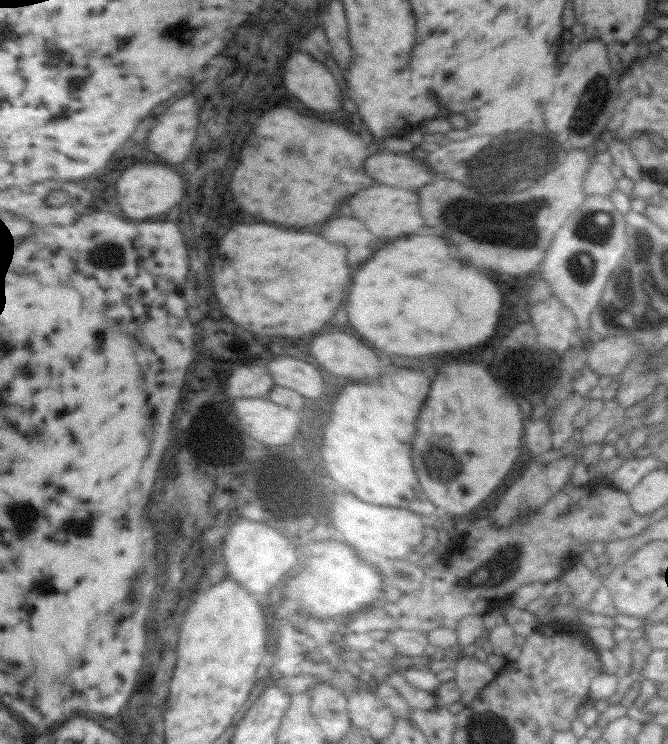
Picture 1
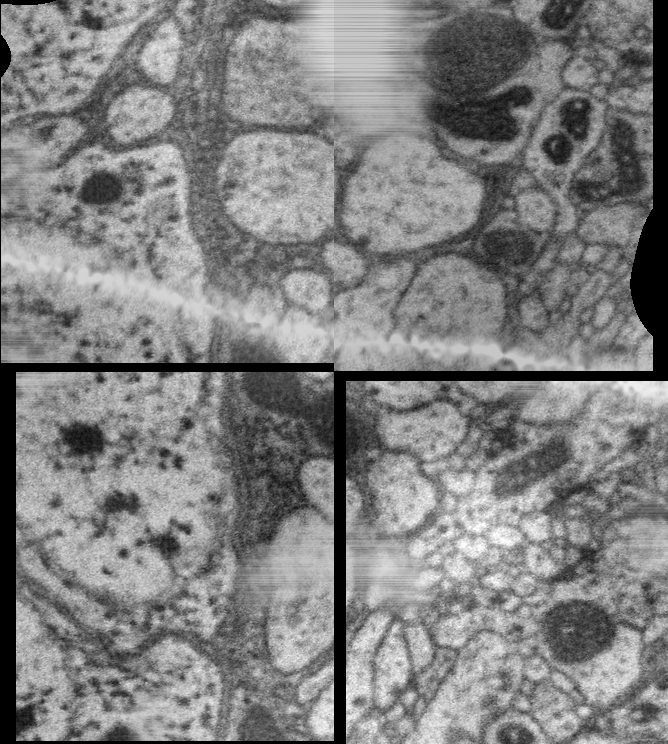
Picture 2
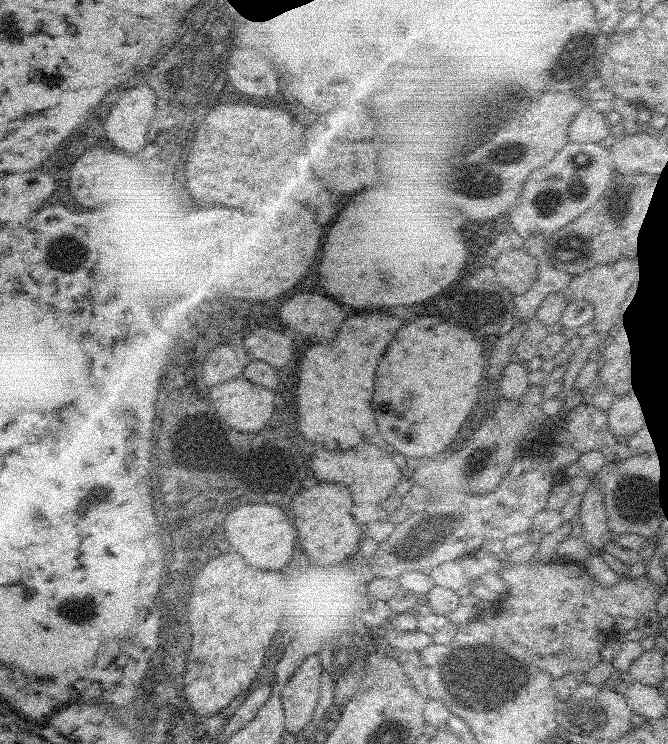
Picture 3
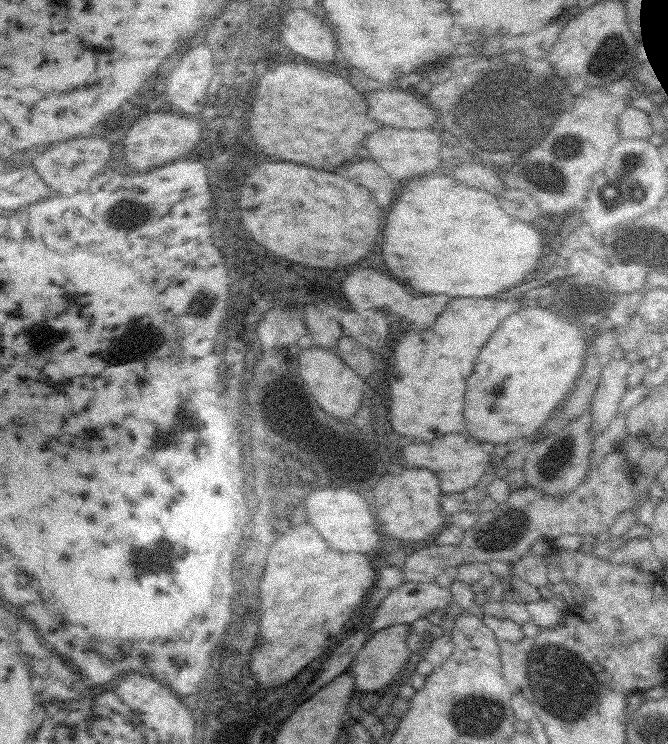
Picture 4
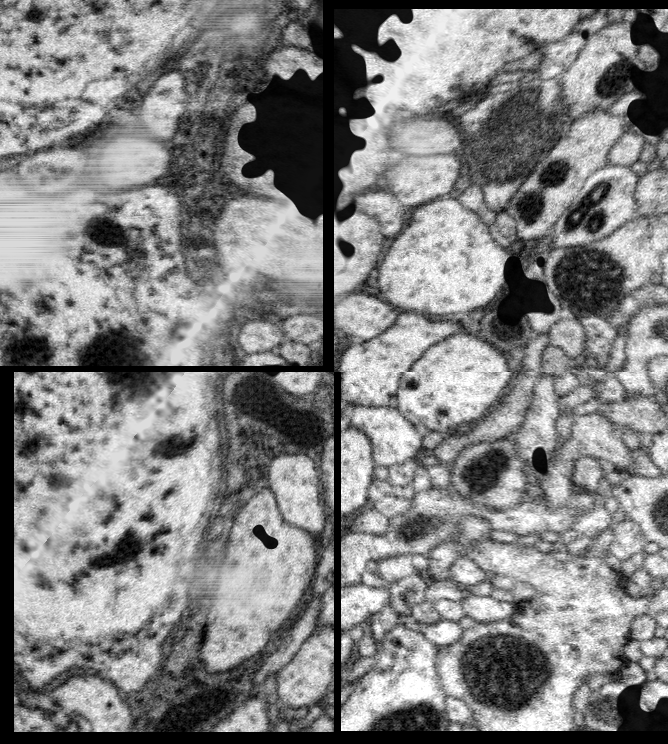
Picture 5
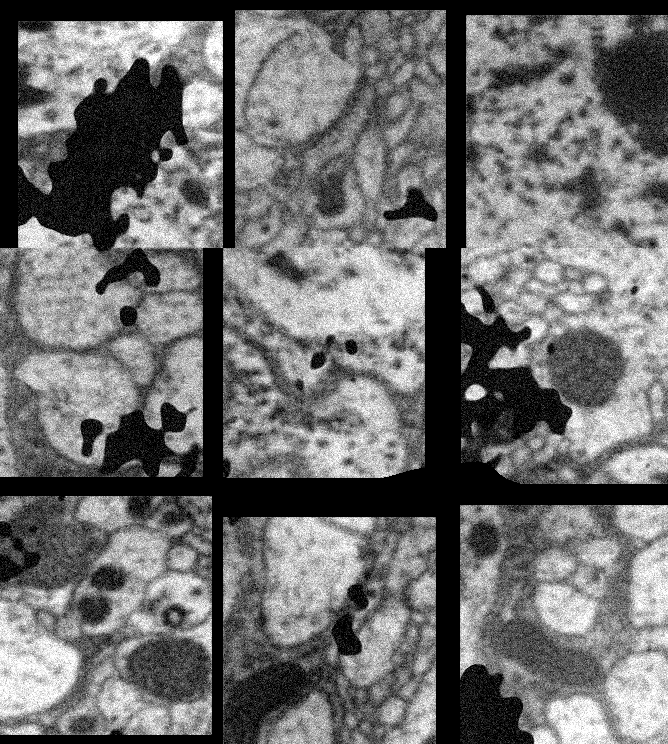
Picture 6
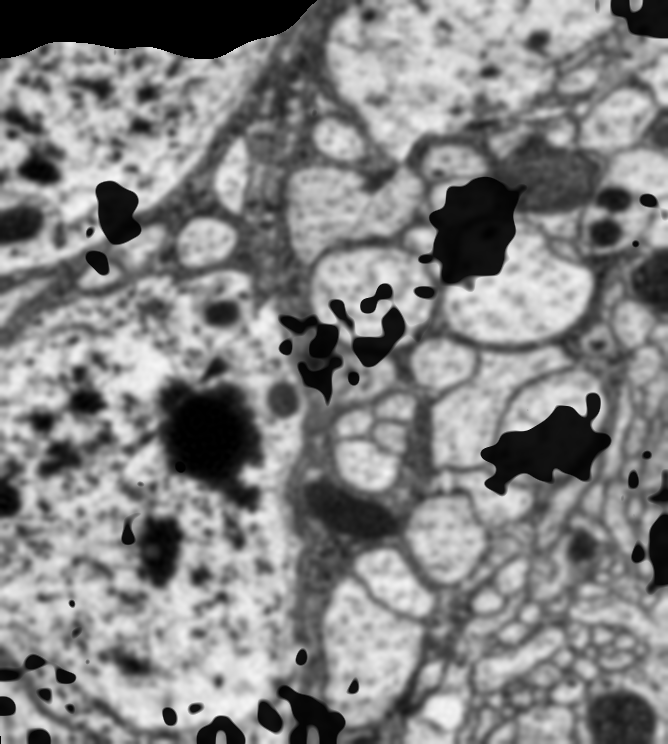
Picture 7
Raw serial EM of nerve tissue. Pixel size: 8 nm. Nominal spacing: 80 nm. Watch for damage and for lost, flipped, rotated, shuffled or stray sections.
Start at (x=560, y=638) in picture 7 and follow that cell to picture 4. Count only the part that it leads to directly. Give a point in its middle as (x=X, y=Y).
(x=414, y=600)

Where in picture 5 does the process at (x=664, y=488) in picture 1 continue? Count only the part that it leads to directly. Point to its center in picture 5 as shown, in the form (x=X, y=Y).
(x=667, y=454)

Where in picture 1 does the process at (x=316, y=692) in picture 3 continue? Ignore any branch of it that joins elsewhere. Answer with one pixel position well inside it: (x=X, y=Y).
(x=301, y=736)

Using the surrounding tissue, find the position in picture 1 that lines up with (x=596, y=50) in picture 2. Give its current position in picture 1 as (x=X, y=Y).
(x=620, y=162)

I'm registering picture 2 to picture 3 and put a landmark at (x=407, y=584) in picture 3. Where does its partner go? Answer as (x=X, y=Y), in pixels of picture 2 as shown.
(x=496, y=541)

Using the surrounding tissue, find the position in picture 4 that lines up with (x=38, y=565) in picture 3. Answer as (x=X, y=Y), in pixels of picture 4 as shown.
(x=116, y=498)

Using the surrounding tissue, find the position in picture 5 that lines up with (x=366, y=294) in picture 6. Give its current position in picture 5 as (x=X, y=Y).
(x=110, y=601)

